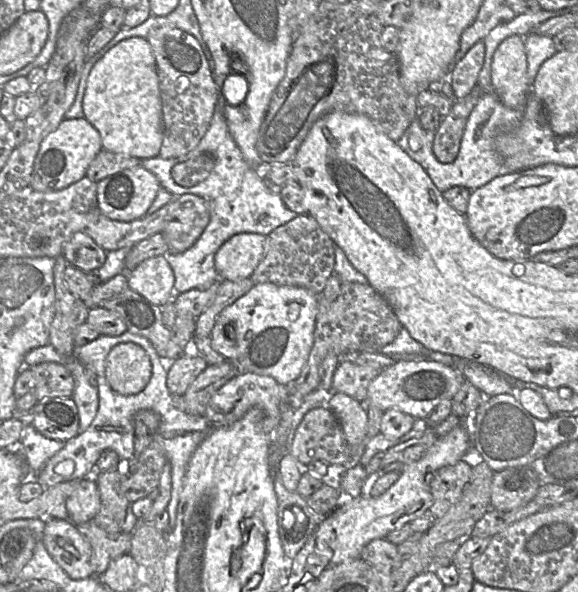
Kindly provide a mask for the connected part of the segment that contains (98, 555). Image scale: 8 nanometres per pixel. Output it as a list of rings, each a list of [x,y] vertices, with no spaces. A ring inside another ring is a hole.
[[[93,520],[80,524],[77,528],[91,545],[90,563],[94,576],[101,576],[113,560],[130,551],[132,533],[121,531],[110,534]]]

